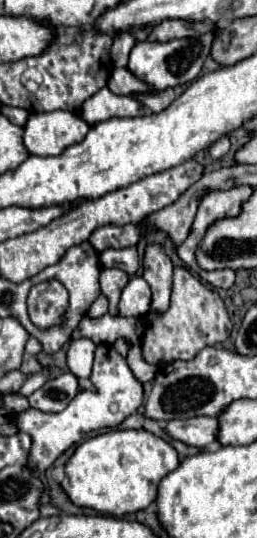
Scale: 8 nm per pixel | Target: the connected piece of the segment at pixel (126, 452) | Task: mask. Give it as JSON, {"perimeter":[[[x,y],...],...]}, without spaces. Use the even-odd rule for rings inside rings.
{"perimeter":[[[107,431],[77,445],[65,463],[61,489],[69,501],[111,517],[141,511],[155,501],[159,481],[179,465],[177,451],[161,437],[147,431]]]}

